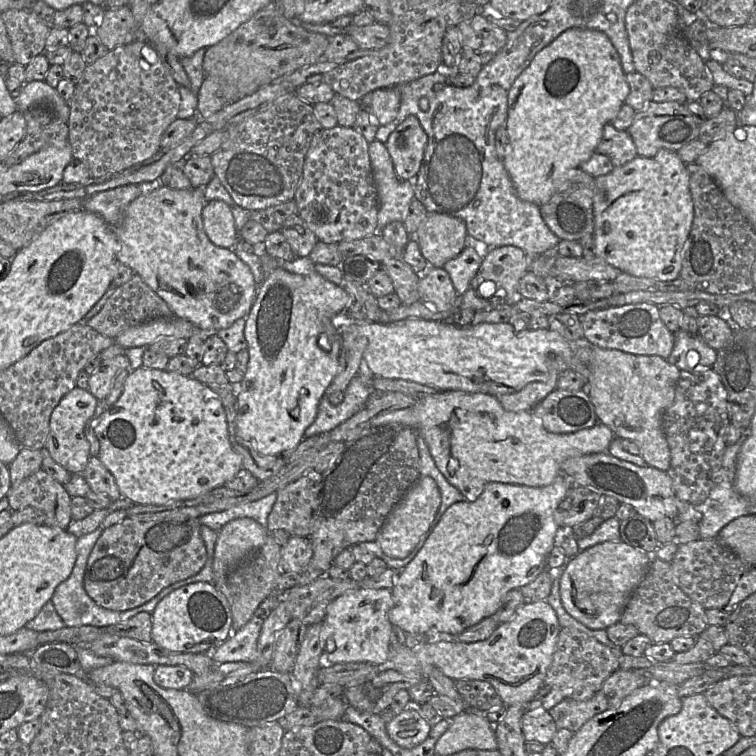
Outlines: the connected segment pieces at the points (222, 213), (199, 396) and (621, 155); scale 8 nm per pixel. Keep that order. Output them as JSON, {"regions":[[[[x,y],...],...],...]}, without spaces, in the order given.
{"regions":[[[[221,200],[206,203],[202,210],[205,233],[216,246],[233,249],[239,240],[232,208]]],[[[140,367],[131,370],[124,382],[124,388],[119,399],[99,416],[92,419],[92,428],[99,442],[98,457],[113,475],[120,490],[121,497],[130,499],[135,504],[163,505],[171,501],[193,499],[230,481],[242,468],[242,458],[232,447],[229,439],[228,423],[225,408],[219,397],[209,390],[205,384],[192,375],[169,372],[168,370]]],[[[611,123],[603,128],[602,139],[592,156],[580,169],[594,178],[610,173],[637,156],[636,146],[626,130],[617,130]]]]}

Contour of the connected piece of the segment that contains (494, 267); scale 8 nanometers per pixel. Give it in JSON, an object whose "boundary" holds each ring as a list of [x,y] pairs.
{"boundary":[[[501,246],[488,249],[482,263],[470,282],[470,287],[478,290],[483,281],[492,281],[498,288],[487,300],[499,303],[499,297],[507,304],[517,300],[518,285],[521,278],[529,270],[530,256],[515,246]]]}

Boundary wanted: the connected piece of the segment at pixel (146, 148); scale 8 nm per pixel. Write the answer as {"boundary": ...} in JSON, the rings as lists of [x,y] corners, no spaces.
{"boundary":[[[133,41],[109,50],[96,62],[87,65],[75,86],[74,94],[67,102],[70,108],[68,142],[73,157],[82,161],[94,178],[120,173],[154,156],[160,150],[164,131],[178,119],[181,104],[179,85],[157,51],[146,41]]]}

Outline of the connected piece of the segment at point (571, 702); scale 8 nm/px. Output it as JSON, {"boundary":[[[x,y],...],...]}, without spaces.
{"boundary":[[[600,689],[590,699],[585,701],[565,698],[551,708],[549,714],[558,729],[566,728],[575,733],[589,719],[608,708],[610,708],[609,701],[603,690]]]}

